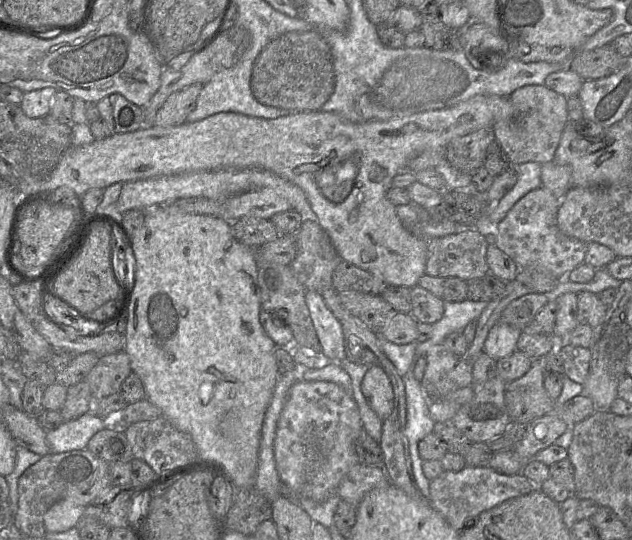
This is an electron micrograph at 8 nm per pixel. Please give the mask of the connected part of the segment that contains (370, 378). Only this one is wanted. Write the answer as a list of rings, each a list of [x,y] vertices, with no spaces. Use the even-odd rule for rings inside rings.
[[[371,366],[361,382],[361,391],[373,411],[384,421],[394,408],[394,392],[385,371]]]

